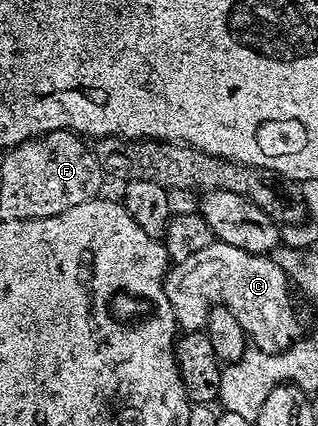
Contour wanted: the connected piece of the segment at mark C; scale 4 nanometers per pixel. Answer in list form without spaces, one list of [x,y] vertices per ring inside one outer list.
[[[216,241],[205,245],[205,249],[200,249],[198,253],[193,253],[193,257],[174,264],[163,279],[163,288],[180,332],[204,330],[212,307],[224,307],[233,313],[233,317],[237,317],[237,321],[241,321],[241,329],[247,334],[248,340],[269,354],[284,353],[300,338],[299,315],[291,300],[293,284],[270,254],[254,255],[245,249],[237,249],[237,245]]]

